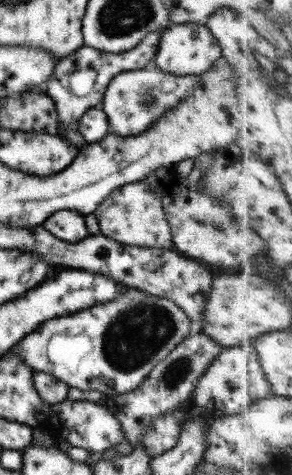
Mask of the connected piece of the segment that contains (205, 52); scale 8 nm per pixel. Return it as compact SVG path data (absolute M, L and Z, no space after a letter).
M204 22L172 24L161 33L159 41L158 52L152 63L160 71L166 71L172 75L207 74L210 69L213 69L214 62L221 56L220 44L212 37Z

